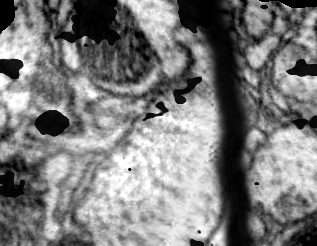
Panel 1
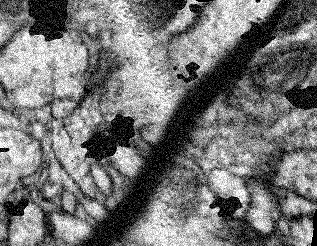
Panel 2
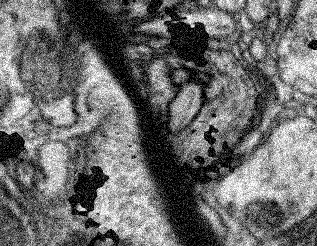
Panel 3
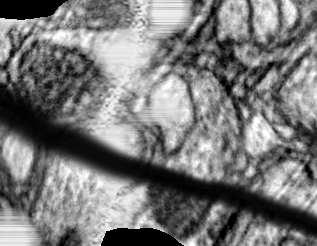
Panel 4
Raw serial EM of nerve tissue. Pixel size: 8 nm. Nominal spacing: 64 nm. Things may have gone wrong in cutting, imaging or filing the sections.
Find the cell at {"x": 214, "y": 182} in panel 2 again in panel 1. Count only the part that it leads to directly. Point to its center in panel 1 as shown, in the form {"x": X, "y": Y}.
{"x": 72, "y": 57}

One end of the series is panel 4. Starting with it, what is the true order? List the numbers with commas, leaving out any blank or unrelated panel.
4, 3, 1, 2

